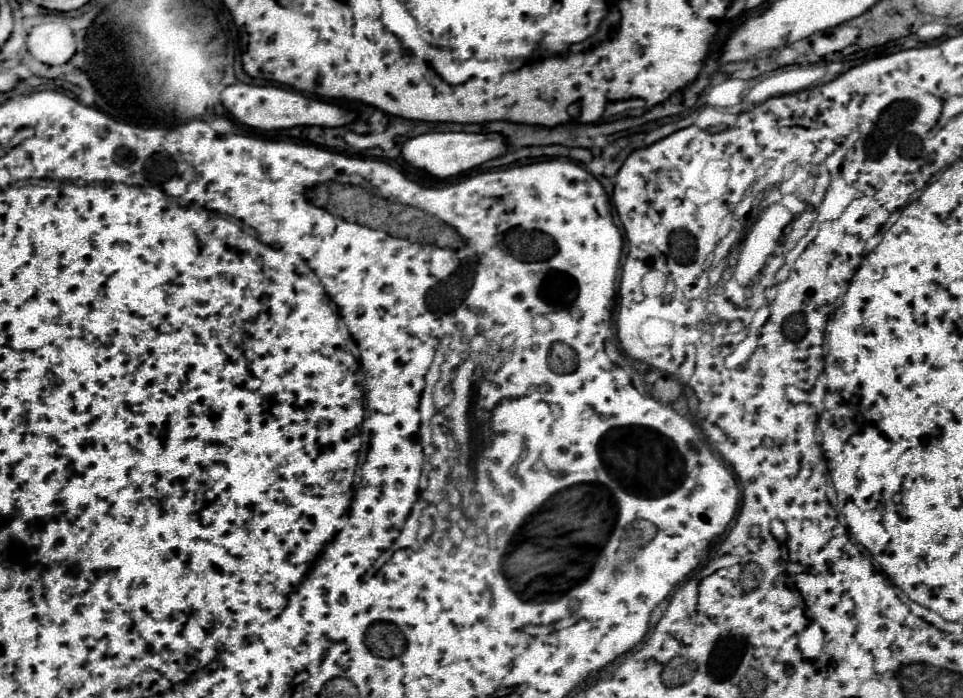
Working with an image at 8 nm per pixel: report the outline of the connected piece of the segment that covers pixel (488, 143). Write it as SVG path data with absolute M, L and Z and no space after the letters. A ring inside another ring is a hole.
M424 133L418 137L408 139L402 145L402 157L416 169L424 169L426 173L446 179L464 171L470 171L488 159L494 159L502 153L506 153L506 141L502 135L492 133L492 135L482 135L482 133Z

